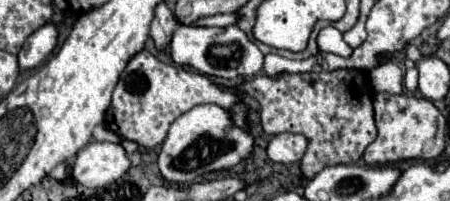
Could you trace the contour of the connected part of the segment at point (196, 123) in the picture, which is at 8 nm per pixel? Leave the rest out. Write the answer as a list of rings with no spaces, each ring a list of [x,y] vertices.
[[[207,103],[193,107],[191,111],[183,113],[171,123],[169,133],[161,143],[157,165],[165,181],[183,185],[183,183],[193,183],[197,177],[205,173],[233,167],[243,157],[249,157],[251,151],[253,151],[251,133],[233,127],[229,121],[229,113],[223,107]]]

